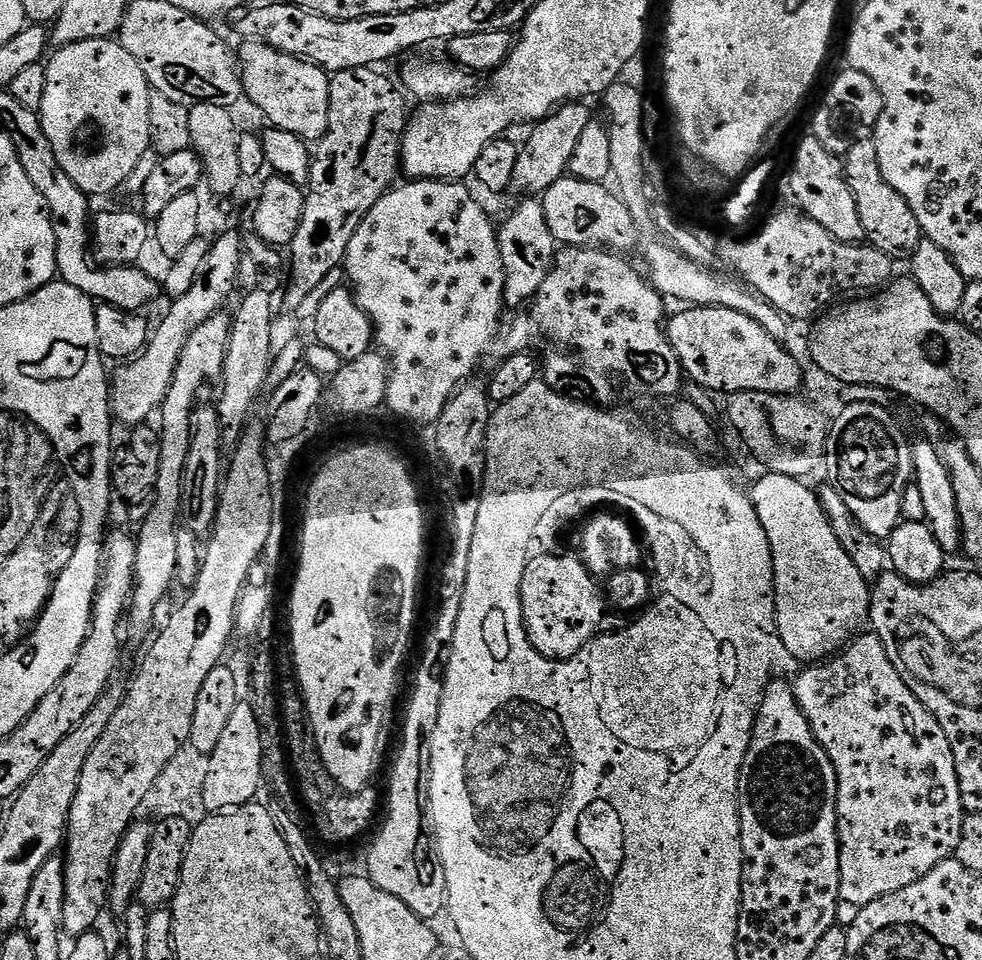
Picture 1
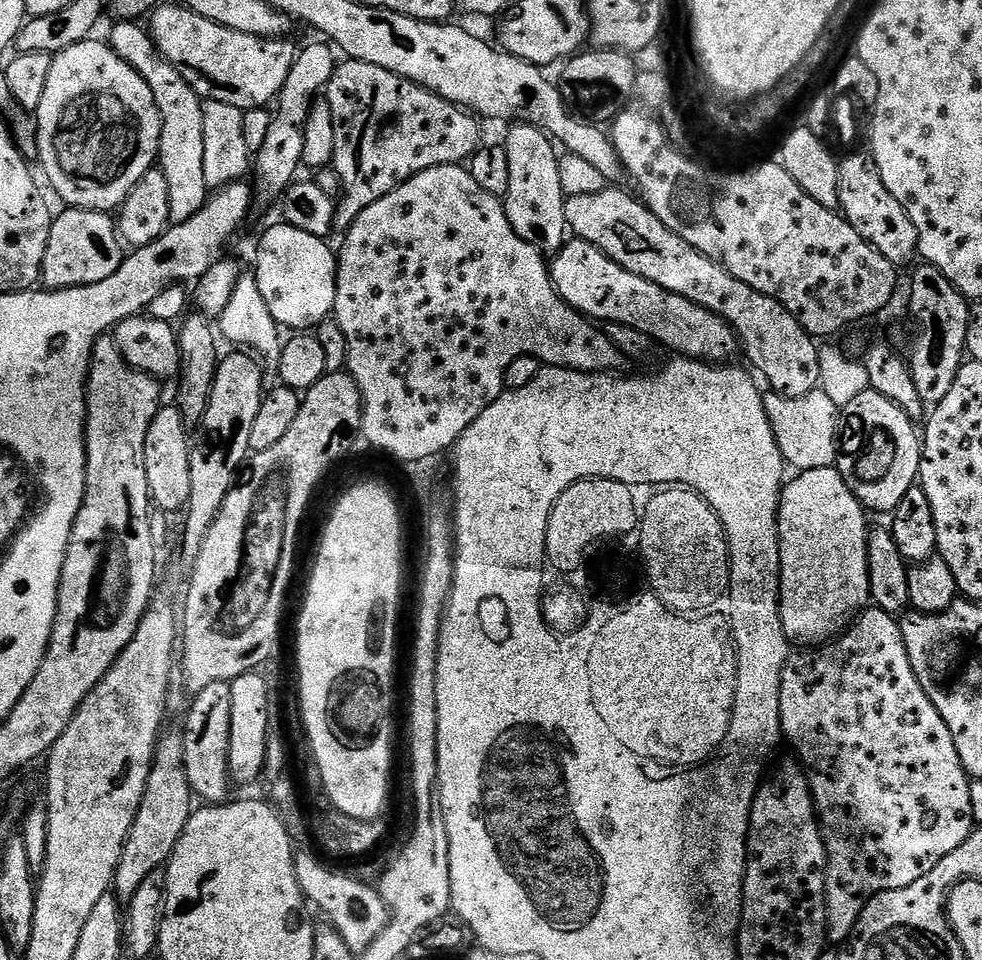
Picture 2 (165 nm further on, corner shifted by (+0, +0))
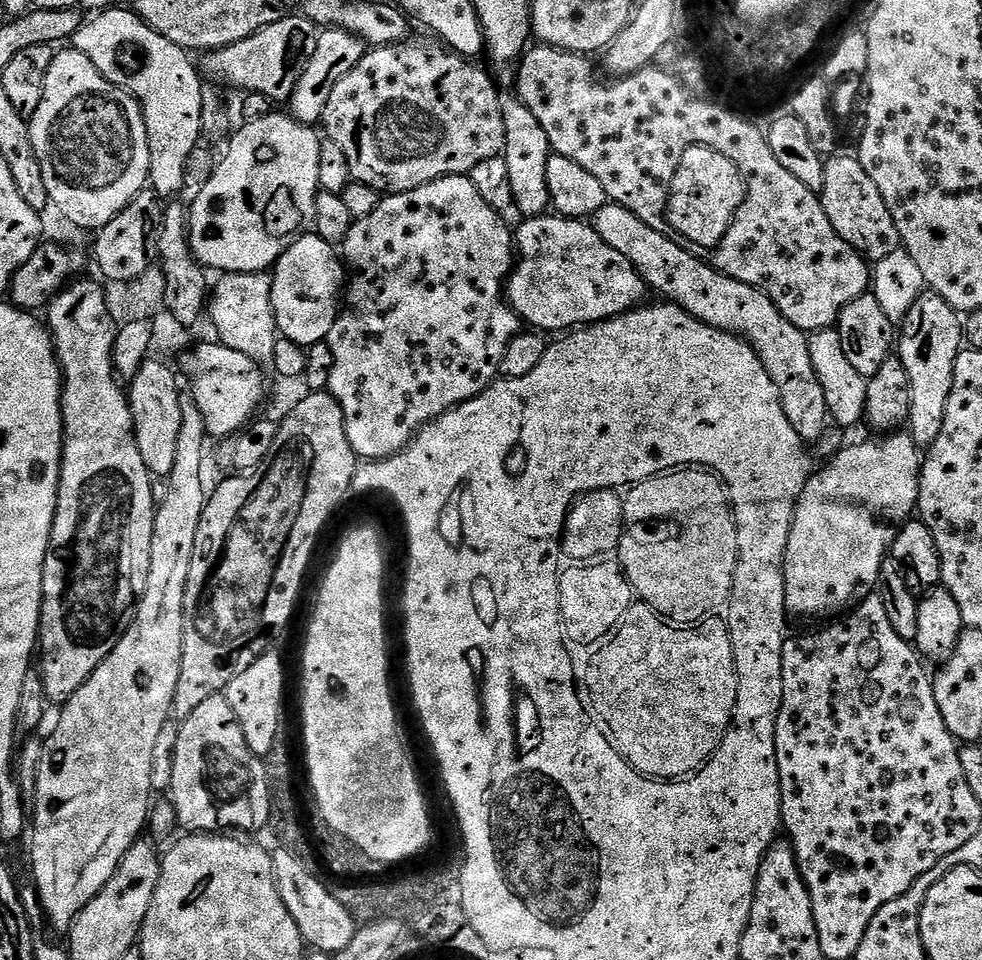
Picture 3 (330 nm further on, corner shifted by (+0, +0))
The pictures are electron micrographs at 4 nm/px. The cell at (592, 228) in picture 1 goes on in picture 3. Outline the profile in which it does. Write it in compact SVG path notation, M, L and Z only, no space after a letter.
M604 204L602 210L595 214L594 227L606 246L614 246L618 254L630 258L651 291L653 288L661 292L665 301L676 304L703 324L746 341L758 354L762 366L766 366L766 374L770 374L774 386L778 386L782 410L786 410L790 426L794 426L806 442L823 439L830 428L830 413L822 382L811 362L809 337L798 330L798 326L786 322L769 296L754 286L746 286L746 282L738 282L711 268L706 260L694 258L694 254L682 250L678 242L670 242L670 238L666 238L666 234L658 234L658 230L650 230L642 218L617 204Z

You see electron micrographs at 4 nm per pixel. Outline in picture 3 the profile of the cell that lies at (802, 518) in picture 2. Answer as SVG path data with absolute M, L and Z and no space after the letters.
M897 430L876 439L880 440L864 440L849 448L848 445L841 447L821 472L813 471L809 475L796 503L790 542L786 542L784 585L789 617L805 616L808 620L824 620L827 616L836 618L853 601L859 602L873 595L894 538L917 511L922 452L917 448L912 433Z

